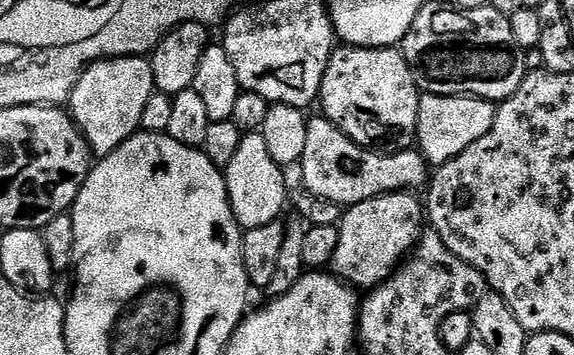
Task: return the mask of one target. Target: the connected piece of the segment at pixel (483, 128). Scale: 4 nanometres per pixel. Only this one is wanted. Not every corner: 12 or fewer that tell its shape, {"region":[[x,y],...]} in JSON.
{"region":[[421,94],[415,146],[438,169],[494,125],[497,104]]}

